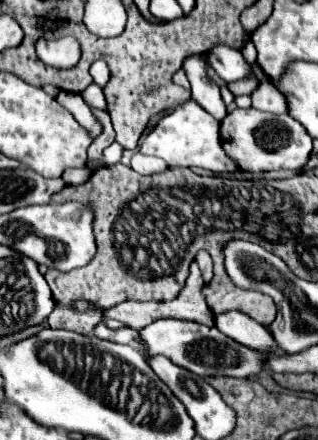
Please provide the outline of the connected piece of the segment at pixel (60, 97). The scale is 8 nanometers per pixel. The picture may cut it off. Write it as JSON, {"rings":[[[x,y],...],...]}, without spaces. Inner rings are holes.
{"rings":[[[59,92],[55,98],[63,108],[67,108],[77,122],[81,122],[81,126],[85,126],[93,138],[97,138],[97,134],[101,134],[101,124],[97,122],[97,118],[93,118],[91,108],[85,104],[85,100],[81,98],[81,94],[73,94],[73,92]]]}

